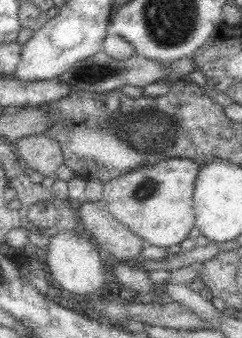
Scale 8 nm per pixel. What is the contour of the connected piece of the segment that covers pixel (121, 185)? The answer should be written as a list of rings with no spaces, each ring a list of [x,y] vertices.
[[[165,160],[155,166],[141,166],[129,174],[123,174],[103,186],[103,200],[107,210],[117,222],[129,226],[133,236],[141,238],[149,246],[167,250],[169,246],[179,246],[191,234],[195,226],[195,184],[201,176],[201,166],[193,160]]]

